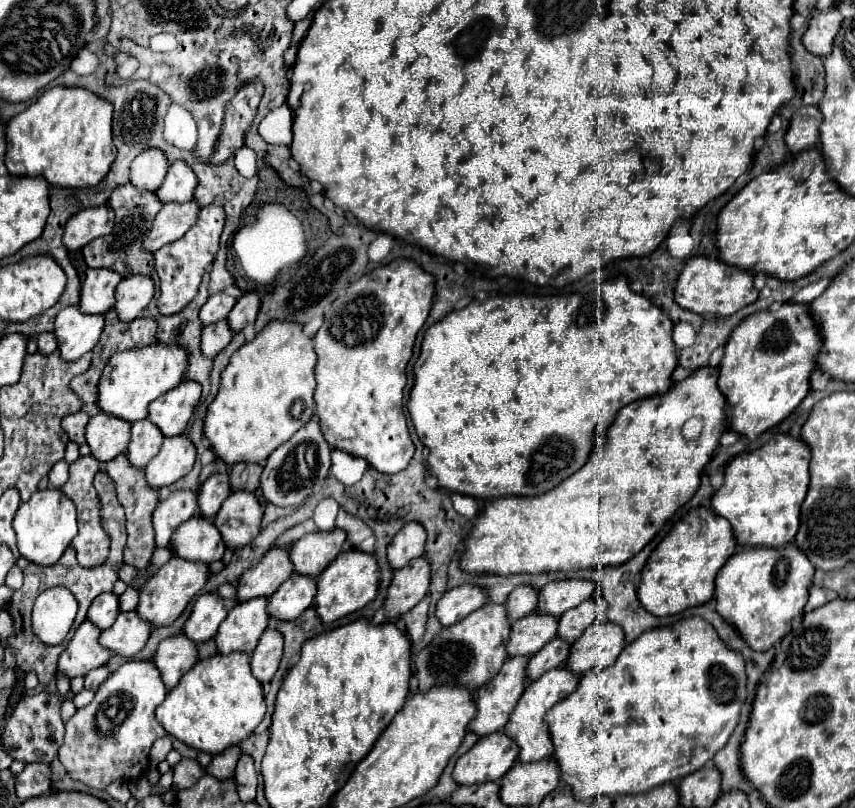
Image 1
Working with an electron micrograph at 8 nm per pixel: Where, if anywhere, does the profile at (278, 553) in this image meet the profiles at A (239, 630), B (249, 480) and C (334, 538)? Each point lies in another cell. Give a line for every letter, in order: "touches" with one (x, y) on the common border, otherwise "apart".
A: touches (254, 597)
B: apart
C: touches (290, 559)

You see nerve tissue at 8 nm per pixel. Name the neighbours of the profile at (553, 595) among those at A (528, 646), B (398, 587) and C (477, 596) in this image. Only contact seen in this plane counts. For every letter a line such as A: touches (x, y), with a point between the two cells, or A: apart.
A: touches (547, 614)
B: apart
C: apart

